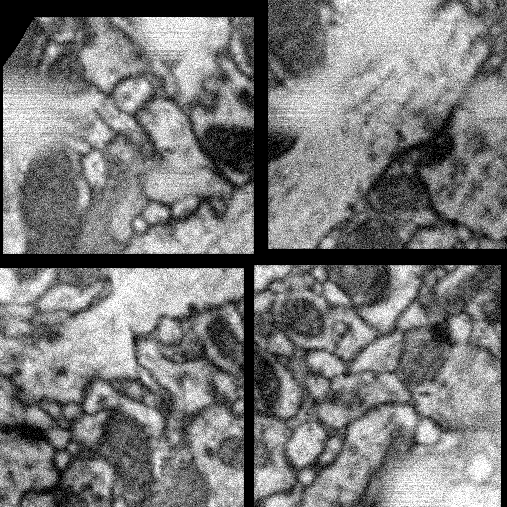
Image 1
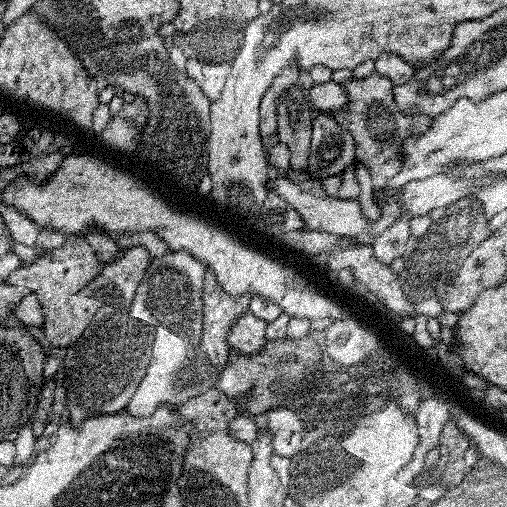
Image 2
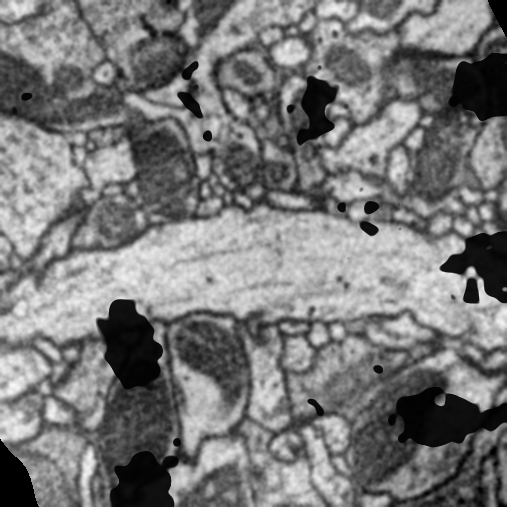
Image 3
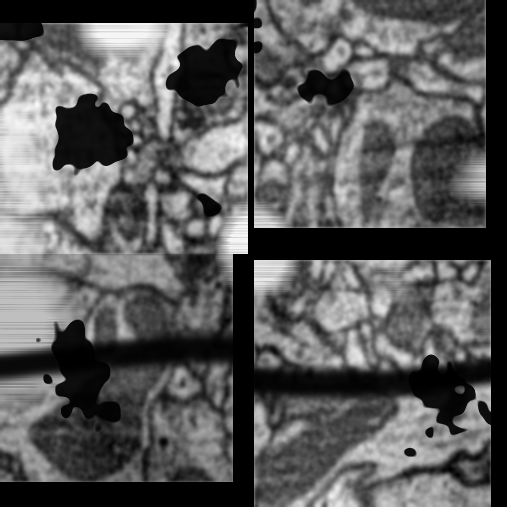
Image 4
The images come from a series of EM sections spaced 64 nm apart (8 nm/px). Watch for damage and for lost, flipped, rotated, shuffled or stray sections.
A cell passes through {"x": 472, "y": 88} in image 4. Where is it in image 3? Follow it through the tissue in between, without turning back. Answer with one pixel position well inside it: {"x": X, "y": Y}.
{"x": 331, "y": 7}

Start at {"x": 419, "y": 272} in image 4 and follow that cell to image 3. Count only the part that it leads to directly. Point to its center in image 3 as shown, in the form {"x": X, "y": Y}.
{"x": 413, "y": 142}

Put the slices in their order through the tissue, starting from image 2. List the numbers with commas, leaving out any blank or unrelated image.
2, 3, 1, 4

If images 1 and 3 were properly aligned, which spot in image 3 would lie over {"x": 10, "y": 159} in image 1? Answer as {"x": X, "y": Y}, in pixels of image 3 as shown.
{"x": 408, "y": 489}

